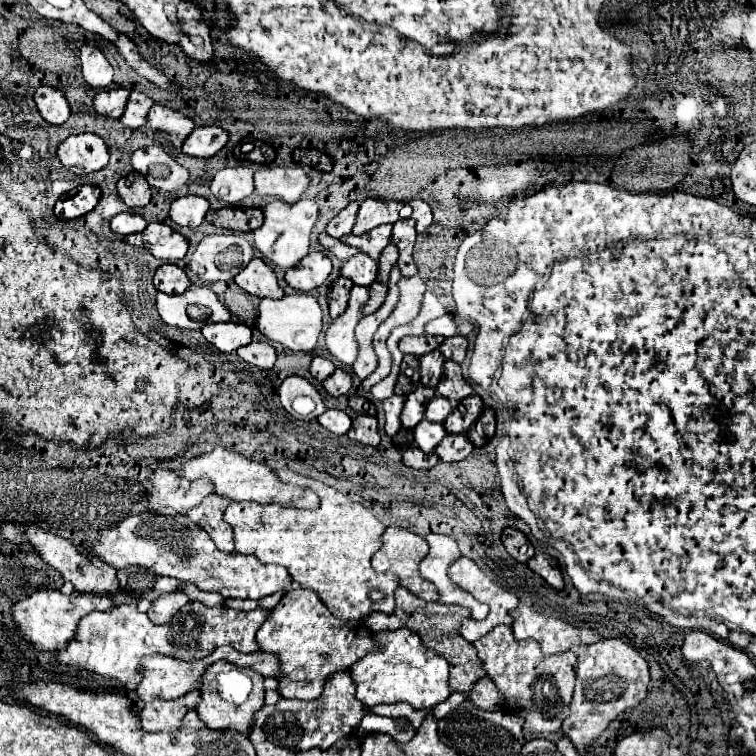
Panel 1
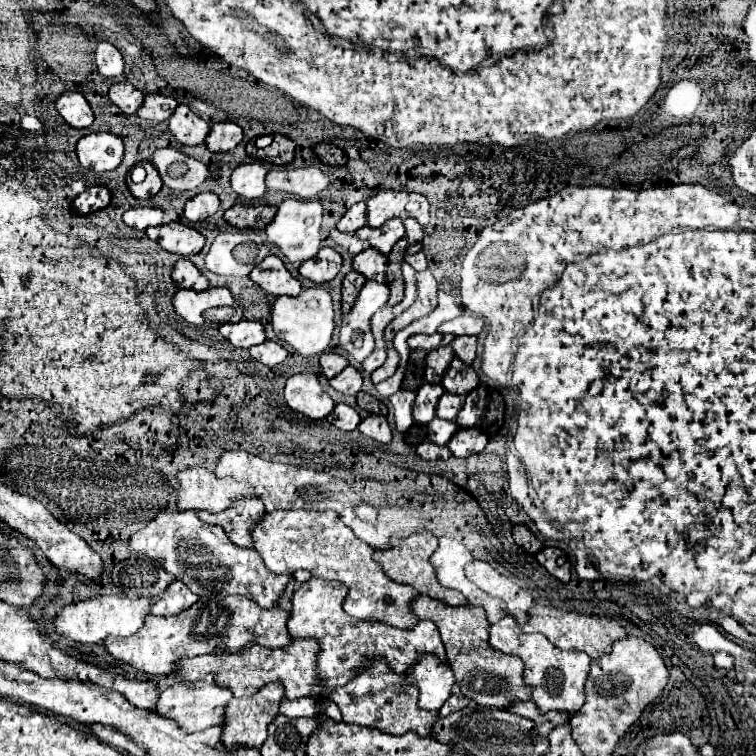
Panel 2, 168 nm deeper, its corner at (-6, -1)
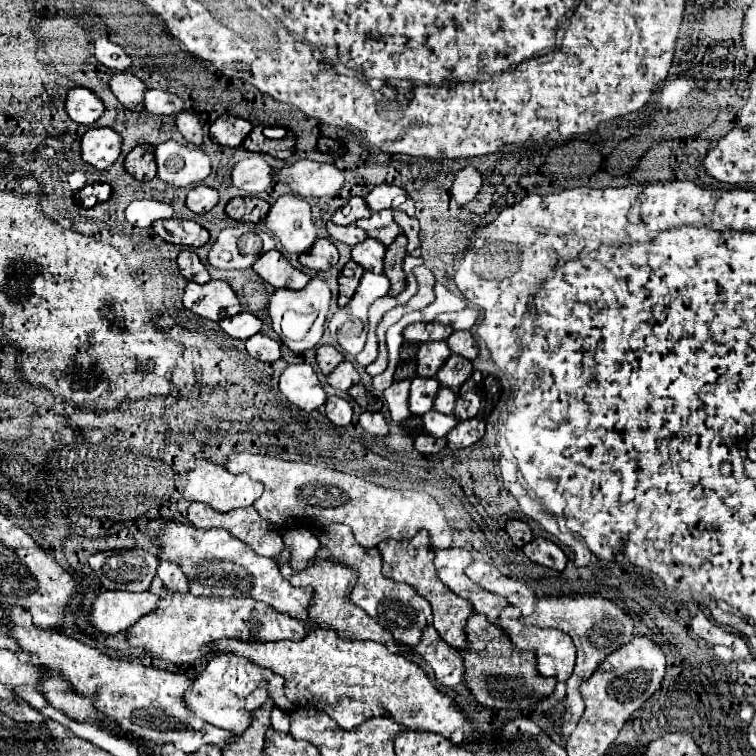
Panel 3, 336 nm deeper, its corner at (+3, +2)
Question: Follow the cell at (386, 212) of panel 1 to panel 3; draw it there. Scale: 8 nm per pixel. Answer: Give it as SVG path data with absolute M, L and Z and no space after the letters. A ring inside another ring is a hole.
M378 185L374 187L366 197L366 205L370 211L382 211L382 209L400 209L414 217L414 201L412 197L396 185Z

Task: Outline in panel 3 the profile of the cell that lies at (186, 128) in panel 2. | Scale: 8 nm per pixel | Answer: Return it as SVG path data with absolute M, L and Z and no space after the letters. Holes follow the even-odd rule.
M180 111L174 119L176 123L176 129L182 133L182 137L188 141L188 143L194 143L194 145L200 145L202 143L202 125L198 121L198 117L190 111Z

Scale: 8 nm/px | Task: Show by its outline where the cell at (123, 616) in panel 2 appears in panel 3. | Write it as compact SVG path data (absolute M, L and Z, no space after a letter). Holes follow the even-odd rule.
M104 591L100 593L88 613L88 623L104 635L114 635L132 627L140 617L156 609L158 597L150 591Z

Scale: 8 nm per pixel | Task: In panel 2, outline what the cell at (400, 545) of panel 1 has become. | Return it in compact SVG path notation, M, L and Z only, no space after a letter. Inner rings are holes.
M417 532L417 534L409 536L409 540L401 540L401 544L397 544L397 548L391 548L389 552L375 552L373 558L379 564L383 564L383 572L387 572L387 576L391 580L405 582L405 584L417 588L419 594L427 594L427 596L431 596L435 600L441 600L441 602L449 604L449 606L463 606L463 604L467 604L467 598L461 592L449 590L449 588L439 584L439 580L435 576L435 570L433 570L433 566L429 562L429 558L435 552L435 548L437 548L437 538L431 532Z

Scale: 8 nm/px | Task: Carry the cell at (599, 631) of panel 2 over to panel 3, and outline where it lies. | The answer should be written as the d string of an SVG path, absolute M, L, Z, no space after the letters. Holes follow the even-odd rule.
M591 594L577 595L576 597L569 595L552 596L546 597L546 599L538 599L536 611L530 617L522 617L522 621L524 621L524 625L560 629L566 635L570 635L574 645L576 645L578 659L576 659L574 673L566 683L568 685L566 709L564 709L562 721L560 721L560 737L566 743L570 733L574 731L576 723L580 721L580 717L584 713L584 701L578 693L580 683L594 673L594 669L604 661L604 657L608 653L614 653L620 645L628 643L634 637L634 621L618 605L614 605L610 599Z

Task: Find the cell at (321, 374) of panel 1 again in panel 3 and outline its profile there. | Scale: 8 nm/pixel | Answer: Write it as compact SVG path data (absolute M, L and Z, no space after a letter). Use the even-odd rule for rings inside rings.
M318 347L316 349L316 363L324 375L330 375L336 365L344 361L344 355L336 347Z

